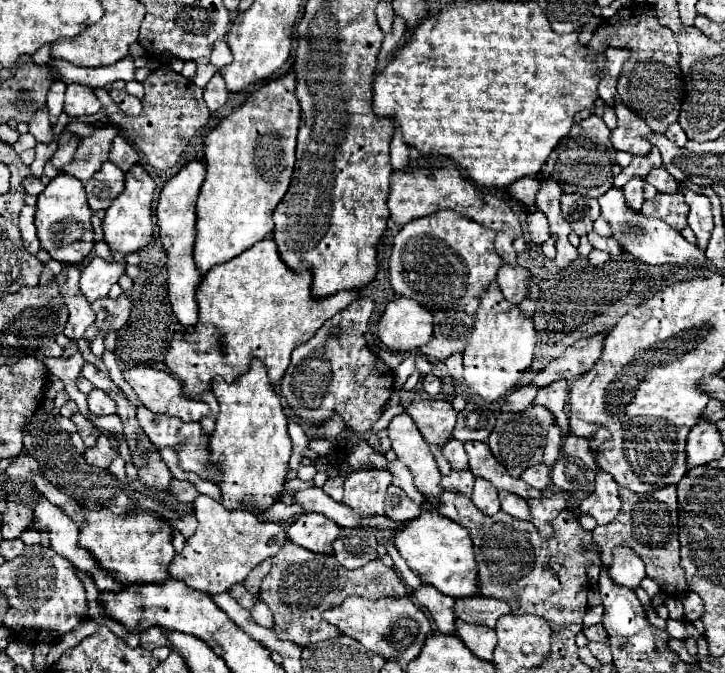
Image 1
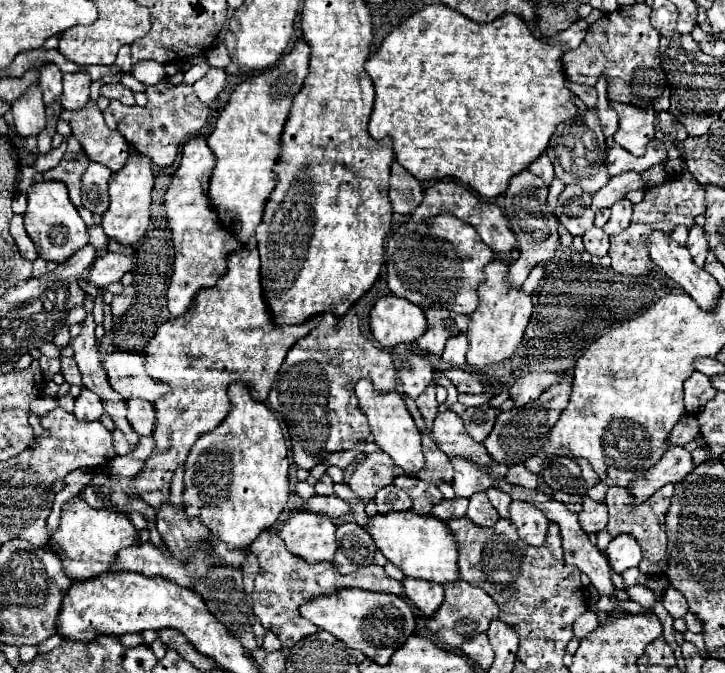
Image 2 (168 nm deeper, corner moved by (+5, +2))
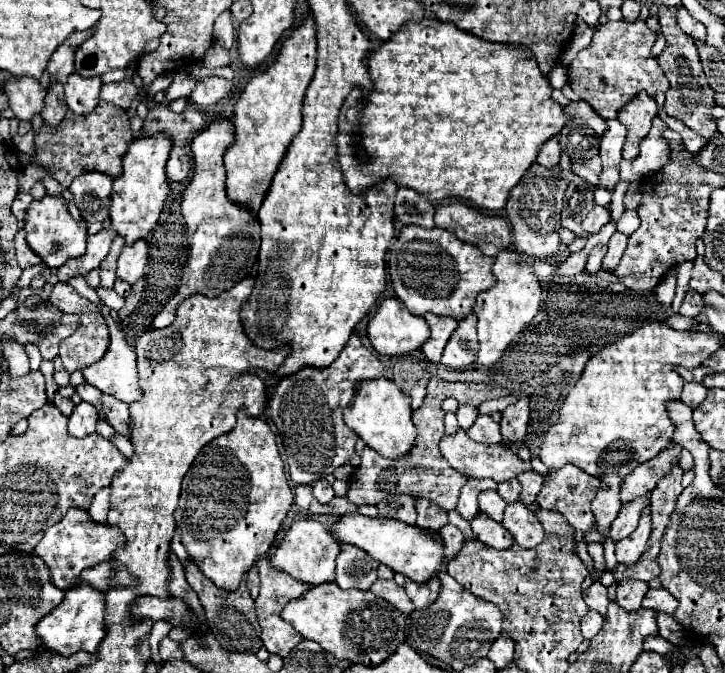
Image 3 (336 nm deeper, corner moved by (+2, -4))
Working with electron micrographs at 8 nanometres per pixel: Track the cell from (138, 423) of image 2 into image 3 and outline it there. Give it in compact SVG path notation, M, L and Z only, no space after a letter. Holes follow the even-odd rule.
M103 395L101 397L103 401L103 409L105 409L105 415L107 415L107 421L109 425L121 433L121 435L127 435L131 431L131 417L129 417L129 405L111 397L111 395Z

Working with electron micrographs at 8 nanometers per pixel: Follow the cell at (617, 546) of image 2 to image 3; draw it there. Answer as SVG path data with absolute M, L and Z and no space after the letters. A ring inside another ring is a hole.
M645 509L641 513L637 529L629 537L615 543L617 561L623 563L623 565L635 565L635 561L639 561L639 557L645 549L649 533L651 533L651 517L649 517L649 509Z

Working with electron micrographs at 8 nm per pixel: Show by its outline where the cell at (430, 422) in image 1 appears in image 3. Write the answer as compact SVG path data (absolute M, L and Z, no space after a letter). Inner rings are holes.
M459 429L457 433L453 435L445 435L443 441L439 443L439 449L443 453L443 457L449 461L451 467L455 467L459 473L463 473L465 477L477 477L477 479L483 479L483 477L491 477L495 479L497 483L501 481L507 481L507 479L513 479L517 477L519 473L531 469L529 465L523 465L521 459L517 457L517 451L513 449L505 449L505 445L485 445L485 443L477 443L473 439L467 437L467 433L463 429Z

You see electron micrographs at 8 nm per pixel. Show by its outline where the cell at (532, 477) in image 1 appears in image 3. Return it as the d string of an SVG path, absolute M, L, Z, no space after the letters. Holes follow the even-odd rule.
M517 479L503 481L503 483L499 483L497 493L499 493L507 503L515 503L515 501L519 501L519 495L521 495L521 483L519 483Z

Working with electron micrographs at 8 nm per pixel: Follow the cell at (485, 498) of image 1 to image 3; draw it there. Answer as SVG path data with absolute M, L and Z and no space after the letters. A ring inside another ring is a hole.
M477 513L471 521L471 529L481 543L485 543L493 549L507 549L513 545L511 533L507 533L507 529L503 529L501 523L491 521L491 517L487 517L487 513Z

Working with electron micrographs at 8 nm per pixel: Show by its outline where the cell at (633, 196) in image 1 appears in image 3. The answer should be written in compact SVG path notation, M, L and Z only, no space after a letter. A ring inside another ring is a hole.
M613 233L611 235L611 239L609 239L609 243L607 243L607 255L603 257L603 269L607 269L607 271L613 271L615 269L615 265L619 263L619 259L621 259L621 255L625 253L625 247L627 247L627 239L629 239L629 235L625 235L625 233Z

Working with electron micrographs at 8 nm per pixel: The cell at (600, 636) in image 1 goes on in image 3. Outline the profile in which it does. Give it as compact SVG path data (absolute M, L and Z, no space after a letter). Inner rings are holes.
M589 611L583 621L581 621L581 631L583 631L583 637L585 639L591 639L593 635L599 633L599 629L603 627L603 617L597 613L597 611Z

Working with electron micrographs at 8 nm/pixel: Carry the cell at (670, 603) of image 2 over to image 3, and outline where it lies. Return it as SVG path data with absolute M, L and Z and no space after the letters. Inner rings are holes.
M661 587L661 589L649 589L647 591L647 597L643 599L643 607L651 607L655 611L663 611L667 615L673 615L675 607L679 607L679 603L671 597L671 593L667 593Z

